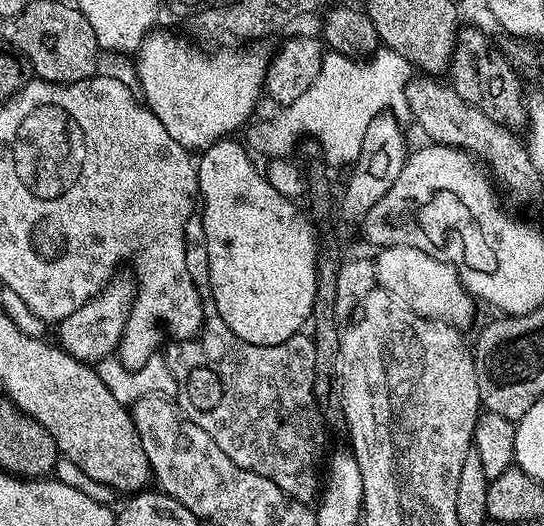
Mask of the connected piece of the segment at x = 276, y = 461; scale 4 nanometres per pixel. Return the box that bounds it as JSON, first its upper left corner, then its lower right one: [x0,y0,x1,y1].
[166,215,326,503]

